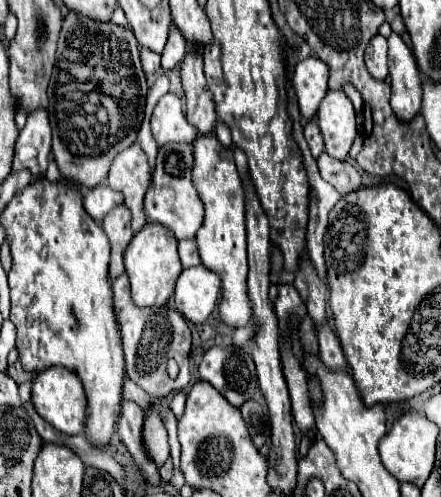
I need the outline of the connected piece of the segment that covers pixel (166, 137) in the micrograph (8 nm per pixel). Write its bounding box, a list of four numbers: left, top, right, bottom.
[151,93,197,147]

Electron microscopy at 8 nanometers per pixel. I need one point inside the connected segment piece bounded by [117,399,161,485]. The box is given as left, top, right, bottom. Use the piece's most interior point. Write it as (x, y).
(130, 414)

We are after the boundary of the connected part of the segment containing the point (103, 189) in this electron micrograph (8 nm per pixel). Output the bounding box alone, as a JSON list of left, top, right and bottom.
[85,185,123,223]

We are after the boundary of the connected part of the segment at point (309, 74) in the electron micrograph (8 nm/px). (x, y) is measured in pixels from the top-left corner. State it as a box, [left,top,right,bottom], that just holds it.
[293,57,329,119]

